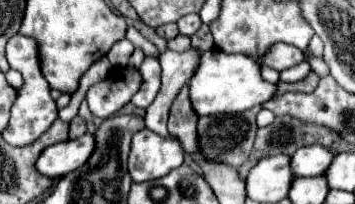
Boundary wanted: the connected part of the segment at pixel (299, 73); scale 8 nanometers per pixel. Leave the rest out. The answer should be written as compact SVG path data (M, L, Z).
M301 62L293 68L287 68L287 82L301 82L311 74L311 66L307 62Z

